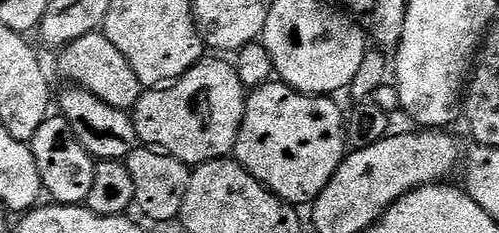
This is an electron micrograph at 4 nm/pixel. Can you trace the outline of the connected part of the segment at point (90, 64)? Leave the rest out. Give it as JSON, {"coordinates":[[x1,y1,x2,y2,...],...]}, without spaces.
{"coordinates":[[94,33,79,37,73,43,67,44,60,52,61,55,61,75,70,84,87,89,95,97,107,101,115,109,129,113,132,112,133,106,139,101,143,93,143,88,139,77,135,77,135,69,111,45,111,41,103,33]]}

